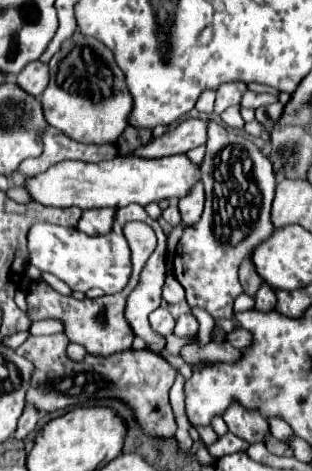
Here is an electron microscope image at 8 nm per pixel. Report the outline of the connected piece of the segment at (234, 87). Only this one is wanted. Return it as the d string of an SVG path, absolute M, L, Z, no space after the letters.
M230 81L230 83L224 83L218 87L216 91L216 105L214 105L214 113L220 115L224 109L232 107L232 105L240 105L240 99L242 95L248 91L246 83L240 83L240 81Z

